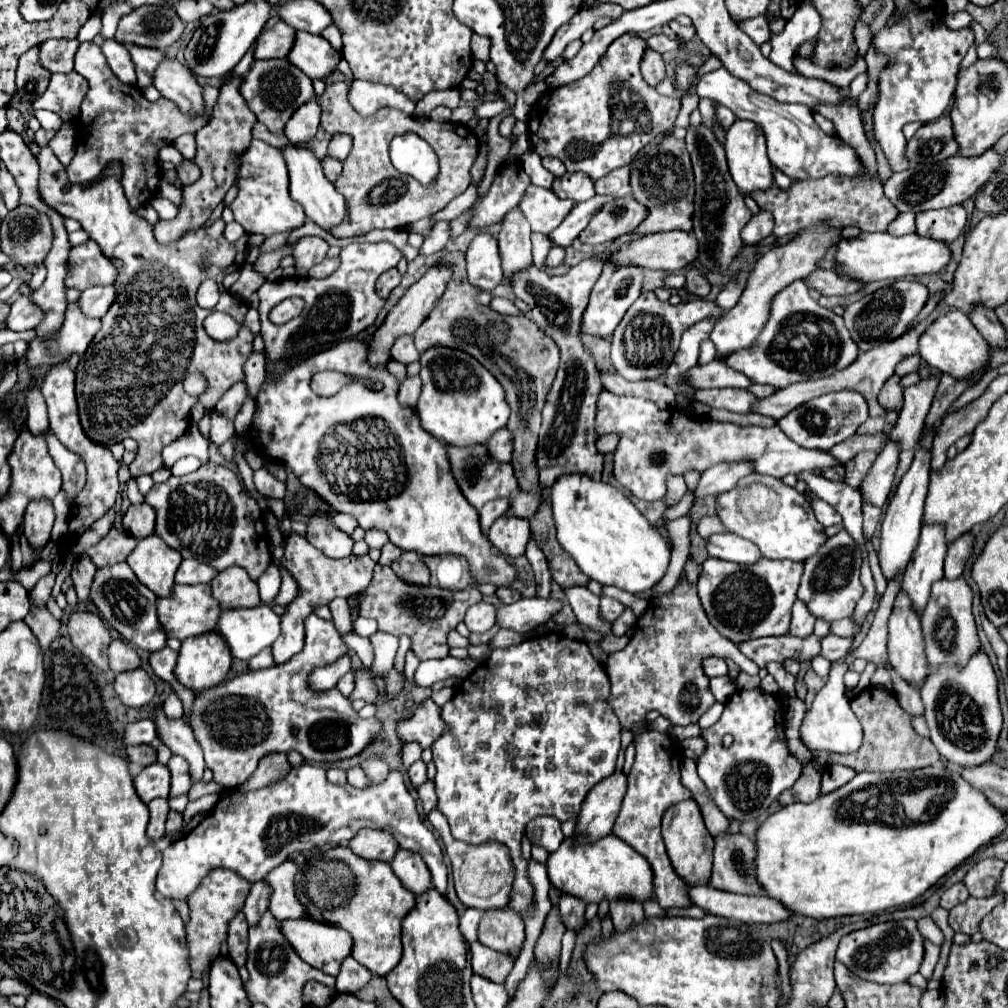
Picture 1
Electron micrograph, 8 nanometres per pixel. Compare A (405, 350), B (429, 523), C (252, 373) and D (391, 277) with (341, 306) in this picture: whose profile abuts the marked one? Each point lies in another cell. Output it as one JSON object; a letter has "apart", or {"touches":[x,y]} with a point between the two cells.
{"A":"apart","B":{"touches":[328,346]},"C":{"touches":[266,358]},"D":{"touches":[377,280]}}

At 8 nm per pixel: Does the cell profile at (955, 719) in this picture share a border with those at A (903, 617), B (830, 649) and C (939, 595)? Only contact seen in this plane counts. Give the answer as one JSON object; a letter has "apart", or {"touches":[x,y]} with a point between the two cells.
{"A":{"touches":[925,678]},"B":"apart","C":{"touches":[956,664]}}

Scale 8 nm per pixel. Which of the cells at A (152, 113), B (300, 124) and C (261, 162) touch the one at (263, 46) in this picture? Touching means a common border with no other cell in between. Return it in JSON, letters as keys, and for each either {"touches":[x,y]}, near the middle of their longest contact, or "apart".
{"A":"apart","B":"apart","C":"apart"}

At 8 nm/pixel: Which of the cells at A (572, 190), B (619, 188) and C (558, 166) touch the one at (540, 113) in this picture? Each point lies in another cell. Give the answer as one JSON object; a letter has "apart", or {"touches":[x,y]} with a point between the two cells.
{"A":{"touches":[582,172]},"B":{"touches":[611,171]},"C":{"touches":[558,158]}}

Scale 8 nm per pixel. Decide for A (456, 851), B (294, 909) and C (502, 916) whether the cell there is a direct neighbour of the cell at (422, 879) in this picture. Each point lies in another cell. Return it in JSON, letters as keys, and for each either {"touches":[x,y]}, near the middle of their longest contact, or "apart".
{"A":"apart","B":"apart","C":"apart"}

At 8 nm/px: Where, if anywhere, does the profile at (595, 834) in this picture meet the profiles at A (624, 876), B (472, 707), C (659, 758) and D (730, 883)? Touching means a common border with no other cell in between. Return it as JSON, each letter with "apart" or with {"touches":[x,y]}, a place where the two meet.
{"A":{"touches":[595,840]},"B":{"touches":[590,789]},"C":{"touches":[621,804]},"D":"apart"}

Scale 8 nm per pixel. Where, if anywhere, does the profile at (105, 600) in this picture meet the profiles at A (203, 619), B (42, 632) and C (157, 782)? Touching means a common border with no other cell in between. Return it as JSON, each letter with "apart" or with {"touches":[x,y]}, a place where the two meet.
{"A":{"touches":[159,620]},"B":"apart","C":"apart"}

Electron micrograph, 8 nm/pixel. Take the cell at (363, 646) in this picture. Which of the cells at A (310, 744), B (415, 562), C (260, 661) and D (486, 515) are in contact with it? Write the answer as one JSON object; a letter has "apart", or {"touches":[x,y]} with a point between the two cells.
{"A":{"touches":[344,643]},"B":"apart","C":"apart","D":"apart"}

